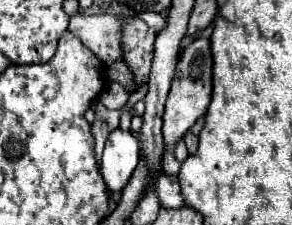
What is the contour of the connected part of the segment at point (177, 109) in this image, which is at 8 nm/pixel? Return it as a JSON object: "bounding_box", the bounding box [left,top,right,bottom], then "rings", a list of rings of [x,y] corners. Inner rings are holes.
{"bounding_box":[163,38,213,174],"rings":[[[207,38],[193,40],[181,54],[175,76],[171,80],[171,90],[165,102],[165,114],[163,114],[163,140],[165,140],[165,152],[163,152],[163,172],[165,174],[179,174],[181,164],[175,160],[173,150],[177,142],[185,136],[185,132],[195,124],[197,118],[201,118],[207,112],[207,106],[211,102],[211,76],[213,76],[213,58],[209,50]]]}

